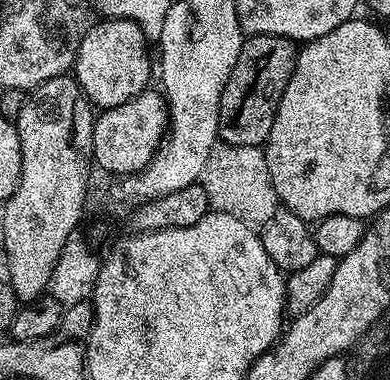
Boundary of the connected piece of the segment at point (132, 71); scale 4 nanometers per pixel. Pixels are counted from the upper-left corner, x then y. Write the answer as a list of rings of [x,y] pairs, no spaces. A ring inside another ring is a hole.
[[[115,17],[98,22],[98,25],[93,25],[90,29],[88,26],[82,32],[71,73],[77,78],[79,87],[85,92],[85,98],[89,100],[90,105],[104,111],[119,107],[119,103],[127,103],[127,99],[135,99],[135,95],[150,88],[150,42],[135,21]]]

